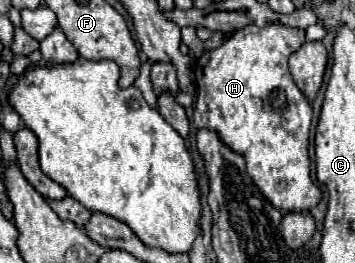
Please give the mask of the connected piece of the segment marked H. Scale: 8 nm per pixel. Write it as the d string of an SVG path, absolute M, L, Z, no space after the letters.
M248 25L228 37L218 49L206 51L196 63L196 105L192 123L198 129L216 129L236 153L246 159L248 175L264 193L264 197L282 213L310 211L322 199L322 191L312 183L308 139L312 123L312 107L304 93L288 73L288 57L306 41L302 29L286 25L256 27Z

